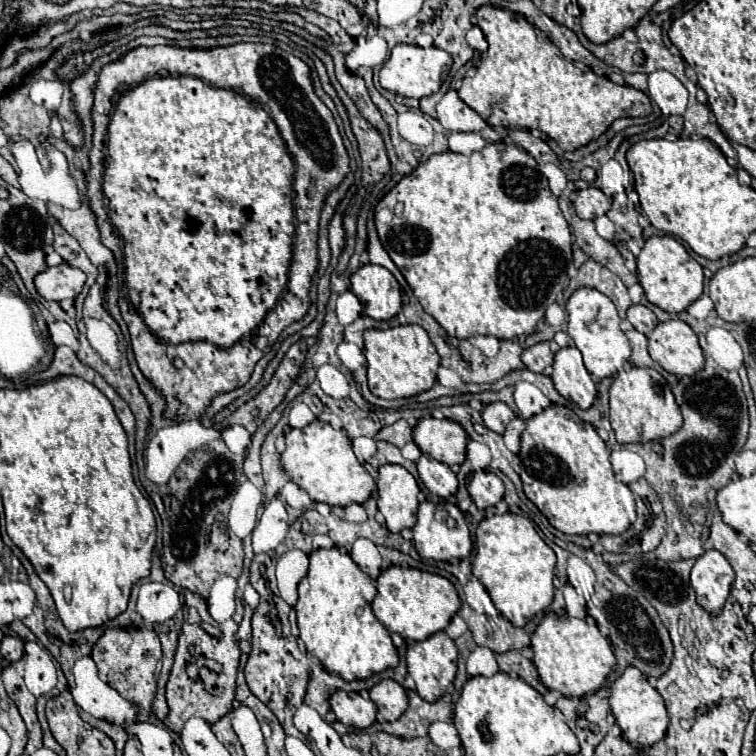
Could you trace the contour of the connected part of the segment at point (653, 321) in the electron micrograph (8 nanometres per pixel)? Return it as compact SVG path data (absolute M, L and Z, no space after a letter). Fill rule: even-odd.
M632 305L632 307L628 309L626 319L634 325L636 331L640 331L640 333L644 333L644 335L648 335L648 333L658 325L656 315L654 315L648 307L644 307L644 305Z

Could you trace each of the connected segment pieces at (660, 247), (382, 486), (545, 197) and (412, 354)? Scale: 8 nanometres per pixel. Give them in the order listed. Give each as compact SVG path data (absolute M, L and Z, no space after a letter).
M654 235L646 239L640 255L636 257L636 265L638 265L638 271L636 271L638 283L644 287L646 299L668 313L684 311L694 299L702 295L702 289L704 289L702 267L686 251L686 247L670 235L662 235L662 237Z
M382 465L378 477L378 509L386 519L386 527L394 533L404 527L412 529L418 509L418 483L400 465Z
M488 143L482 151L476 151L472 155L460 155L454 151L444 151L428 157L424 163L420 163L414 173L404 175L392 191L388 191L380 203L376 205L376 229L380 235L380 241L384 249L388 251L390 259L396 263L404 279L408 281L410 289L422 303L424 311L432 315L450 335L456 339L468 339L472 335L494 335L498 339L516 339L518 335L530 335L534 333L538 321L544 317L544 311L548 305L552 305L562 293L562 289L568 283L566 267L572 261L572 237L570 227L558 207L558 199L548 189L546 177L538 171L536 161L520 147L508 145L508 143Z
M420 325L364 331L364 355L368 361L368 387L376 397L400 399L428 391L436 383L440 357Z

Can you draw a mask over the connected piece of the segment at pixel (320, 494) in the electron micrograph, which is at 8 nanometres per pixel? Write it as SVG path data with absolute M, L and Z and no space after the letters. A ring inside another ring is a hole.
M314 419L304 429L288 429L282 465L290 479L302 487L314 501L346 507L350 503L364 503L376 489L370 473L360 465L352 451L352 441L342 429L332 429L330 423Z

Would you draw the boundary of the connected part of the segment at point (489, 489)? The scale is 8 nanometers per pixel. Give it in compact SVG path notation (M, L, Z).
M474 471L468 481L468 493L478 509L488 509L502 499L504 483L490 471Z

